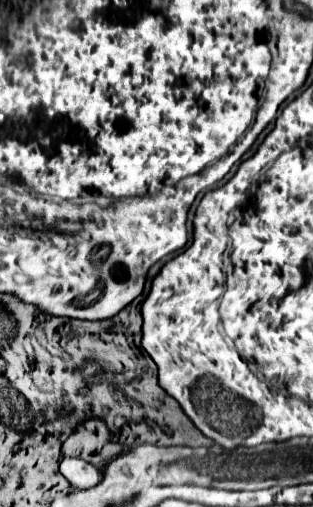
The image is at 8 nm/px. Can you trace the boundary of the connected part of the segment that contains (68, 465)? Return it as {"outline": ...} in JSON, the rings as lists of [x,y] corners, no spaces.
{"outline":[[[64,458],[60,462],[60,472],[74,488],[92,488],[96,486],[96,482],[100,482],[98,468],[78,458]]]}

